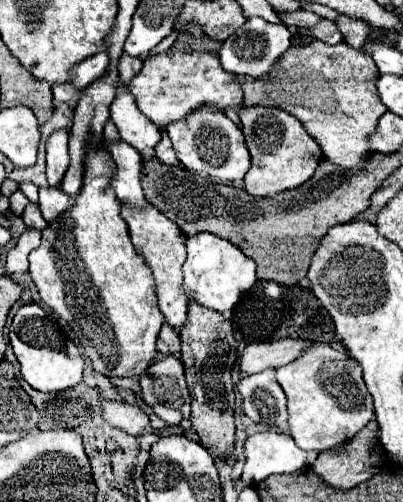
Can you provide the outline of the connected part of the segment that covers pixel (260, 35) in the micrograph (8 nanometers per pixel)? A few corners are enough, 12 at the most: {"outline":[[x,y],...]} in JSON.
{"outline":[[251,17],[219,49],[221,67],[265,75],[291,45],[287,25]]}

